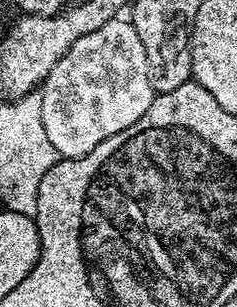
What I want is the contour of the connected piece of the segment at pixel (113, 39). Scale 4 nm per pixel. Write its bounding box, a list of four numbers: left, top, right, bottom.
[39,17,155,159]

